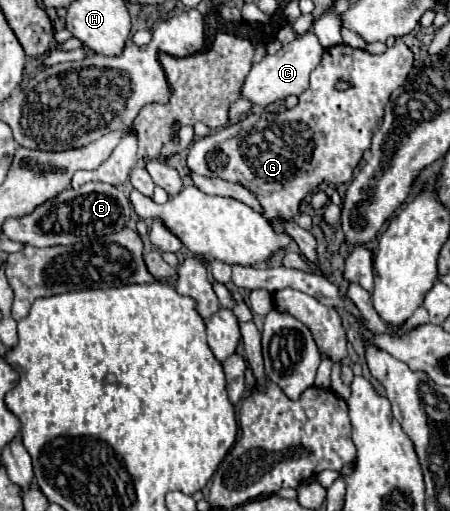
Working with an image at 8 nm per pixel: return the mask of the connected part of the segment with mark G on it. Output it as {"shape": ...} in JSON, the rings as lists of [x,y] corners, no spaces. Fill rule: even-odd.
{"shape":[[[398,38],[392,48],[384,54],[370,54],[366,50],[354,50],[344,44],[332,46],[324,52],[322,62],[310,74],[310,86],[300,96],[300,102],[292,110],[284,110],[278,114],[264,112],[260,116],[250,114],[238,124],[226,126],[218,132],[212,132],[204,138],[196,138],[188,150],[188,168],[196,174],[222,178],[228,182],[242,184],[250,190],[250,194],[260,202],[262,216],[272,220],[292,220],[298,214],[300,202],[314,192],[322,182],[328,184],[344,184],[352,178],[354,168],[362,160],[364,150],[370,148],[372,134],[376,132],[378,124],[382,124],[384,106],[390,94],[406,80],[408,72],[412,70],[414,54],[410,48]],[[338,80],[346,80],[350,86],[338,90]]]}

